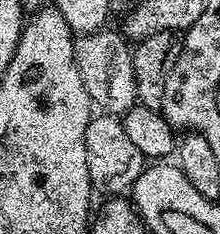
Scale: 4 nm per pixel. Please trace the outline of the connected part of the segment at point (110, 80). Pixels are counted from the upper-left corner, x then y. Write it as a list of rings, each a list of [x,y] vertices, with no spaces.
[[[103,28],[97,32],[83,33],[73,44],[82,84],[93,105],[105,113],[122,116],[137,103],[136,83],[131,45],[119,31],[116,32]]]

